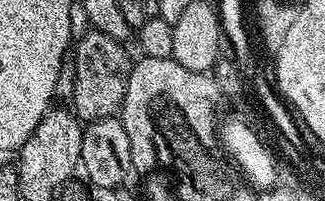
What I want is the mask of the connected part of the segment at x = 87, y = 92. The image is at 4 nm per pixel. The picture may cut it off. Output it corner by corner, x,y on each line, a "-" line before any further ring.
90,28
88,32
76,38
75,48
71,53
76,72
71,109
77,120
82,123
101,121
105,117
116,117
120,114
131,68
129,53
122,42
109,35
103,35
94,28

